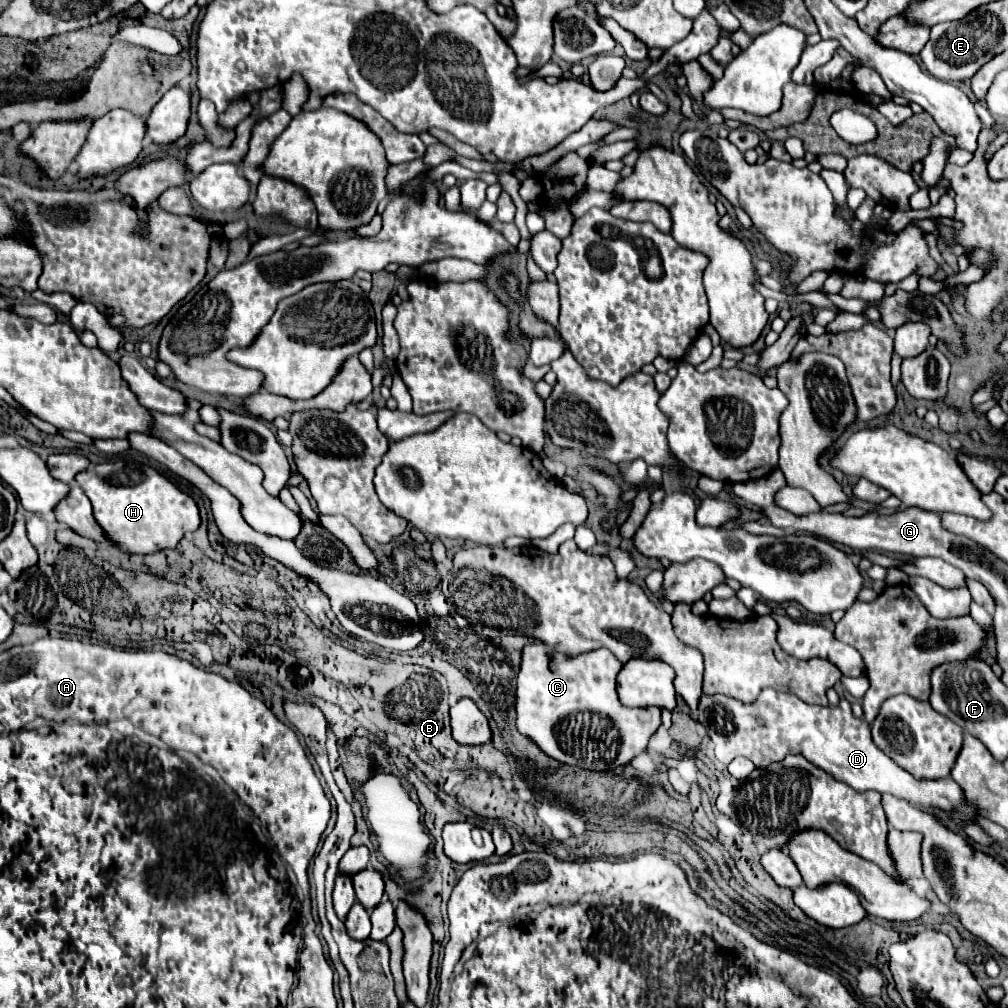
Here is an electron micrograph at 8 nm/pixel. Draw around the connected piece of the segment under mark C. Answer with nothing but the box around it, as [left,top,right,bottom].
[516,645,660,771]

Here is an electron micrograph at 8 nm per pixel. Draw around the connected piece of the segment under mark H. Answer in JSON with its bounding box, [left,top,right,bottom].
[76,459,200,555]

